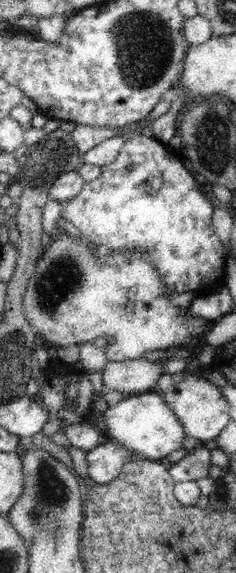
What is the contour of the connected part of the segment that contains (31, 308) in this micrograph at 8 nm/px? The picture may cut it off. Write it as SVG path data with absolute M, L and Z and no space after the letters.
M60 234L56 240L46 246L45 251L36 263L34 274L28 280L23 296L23 311L28 322L37 328L46 339L45 344L58 347L70 344L92 343L98 336L110 334L114 336L114 344L105 348L106 357L110 361L126 361L139 359L149 350L164 350L178 347L178 344L190 342L192 336L204 332L206 324L202 318L188 314L182 308L172 306L172 302L164 296L167 284L159 274L158 265L152 261L150 253L120 247L114 252L106 252L102 262L94 262L88 252L88 244L78 244L76 238Z

